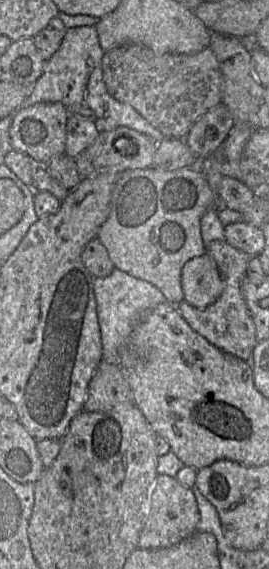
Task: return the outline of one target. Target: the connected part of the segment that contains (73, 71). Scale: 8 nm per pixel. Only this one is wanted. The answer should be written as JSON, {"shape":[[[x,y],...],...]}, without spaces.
{"shape":[[[80,26],[67,29],[58,51],[44,63],[44,71],[32,87],[32,93],[18,109],[30,107],[36,103],[62,103],[72,105],[85,103],[95,111],[97,127],[100,132],[119,127],[131,127],[160,139],[169,141],[181,138],[152,123],[130,104],[115,99],[107,91],[103,80],[102,58],[104,51],[100,45],[96,26]]]}

